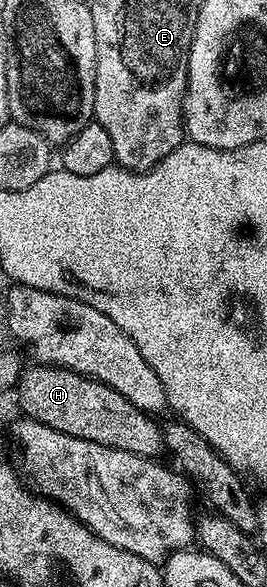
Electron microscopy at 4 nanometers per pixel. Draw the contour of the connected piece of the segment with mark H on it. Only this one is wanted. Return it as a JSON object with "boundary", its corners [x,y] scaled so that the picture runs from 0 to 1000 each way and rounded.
{"boundary":[[[120,620],[120,629],[82,630],[64,671],[82,702],[199,734],[273,741],[288,748],[333,748],[378,755],[397,765],[483,768],[569,782],[610,772],[610,733],[577,709],[528,702],[468,673],[423,666],[393,652],[266,629],[232,629],[210,622]]]}

